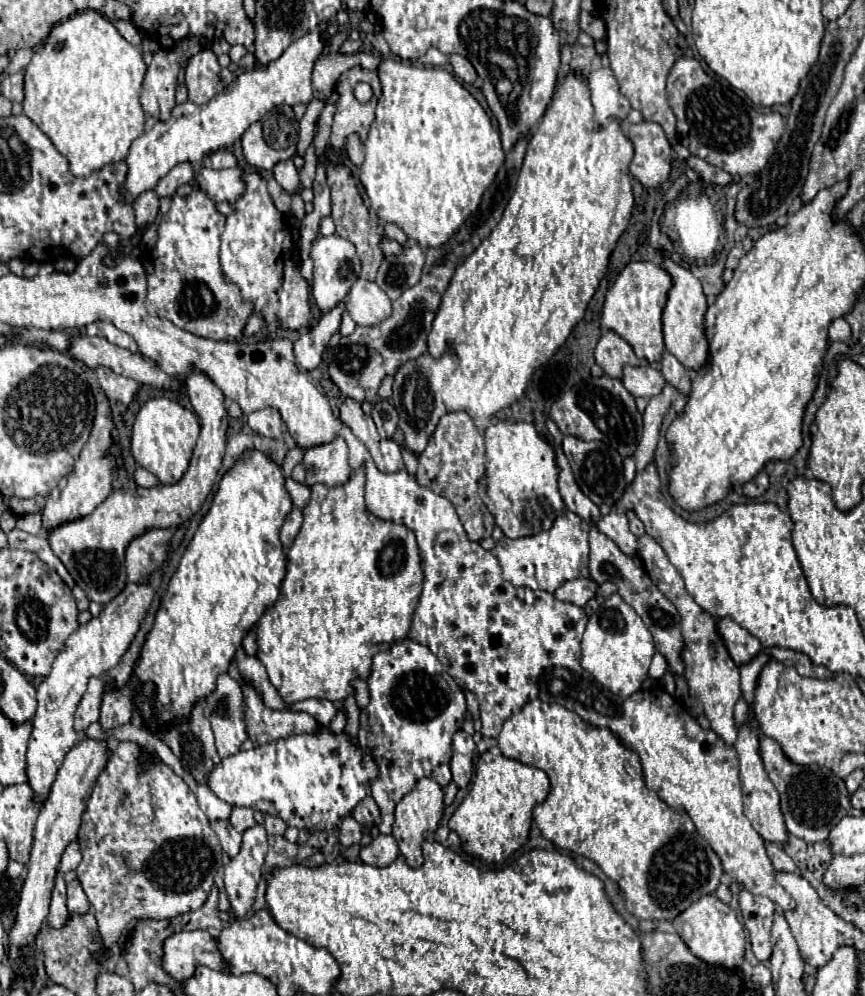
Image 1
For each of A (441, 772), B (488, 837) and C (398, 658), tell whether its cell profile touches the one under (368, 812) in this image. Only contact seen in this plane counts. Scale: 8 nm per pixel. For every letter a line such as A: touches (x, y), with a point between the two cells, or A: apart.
A: apart
B: apart
C: touches (379, 809)

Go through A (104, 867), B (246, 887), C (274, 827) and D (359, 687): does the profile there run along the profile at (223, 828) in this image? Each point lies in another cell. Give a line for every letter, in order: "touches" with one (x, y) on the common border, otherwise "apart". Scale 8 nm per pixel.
A: touches (217, 837)
B: touches (240, 848)
C: apart
D: apart

